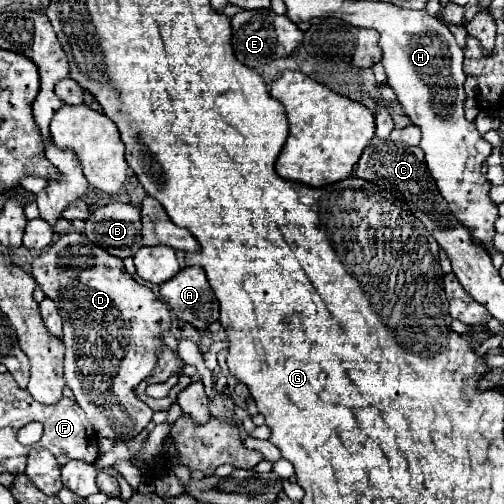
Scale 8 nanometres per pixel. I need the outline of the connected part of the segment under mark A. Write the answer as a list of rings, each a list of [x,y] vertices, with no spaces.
[[[188,266],[172,280],[160,284],[160,294],[172,312],[196,330],[206,330],[218,320],[220,304],[200,266]]]

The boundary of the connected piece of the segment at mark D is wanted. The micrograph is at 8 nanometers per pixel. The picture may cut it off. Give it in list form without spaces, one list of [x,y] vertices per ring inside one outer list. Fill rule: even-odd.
[[[70,232],[64,234],[52,244],[48,250],[44,250],[40,256],[32,262],[32,276],[36,284],[42,288],[44,296],[54,300],[58,306],[58,312],[64,322],[64,380],[66,386],[74,392],[74,400],[78,406],[86,412],[88,422],[96,430],[100,438],[110,440],[130,440],[132,436],[138,436],[150,420],[152,410],[110,410],[112,404],[128,406],[130,398],[134,396],[134,386],[138,386],[156,366],[156,354],[158,348],[164,346],[158,340],[160,332],[170,330],[170,312],[162,300],[154,296],[154,292],[142,284],[138,284],[126,270],[122,260],[116,256],[104,252],[100,246],[92,244],[84,234]]]

